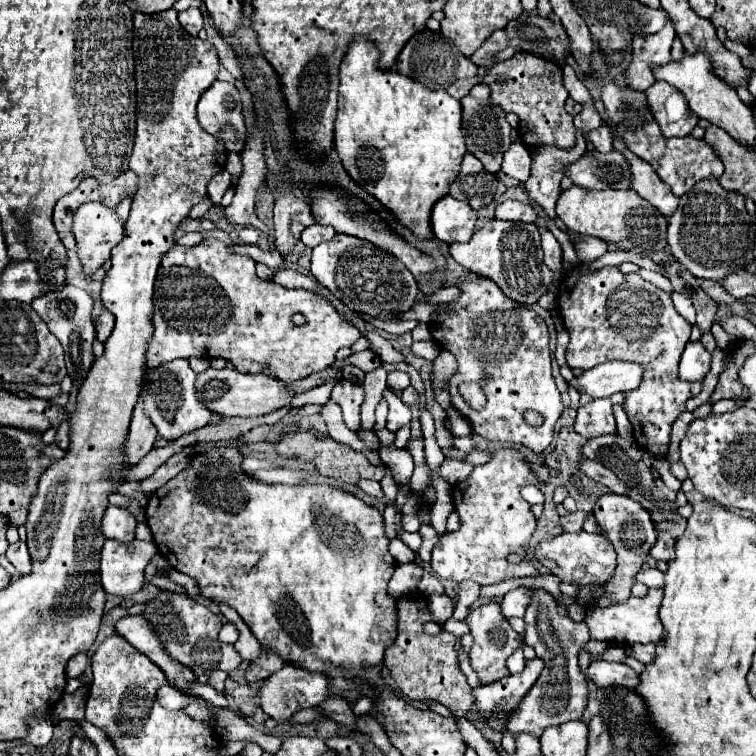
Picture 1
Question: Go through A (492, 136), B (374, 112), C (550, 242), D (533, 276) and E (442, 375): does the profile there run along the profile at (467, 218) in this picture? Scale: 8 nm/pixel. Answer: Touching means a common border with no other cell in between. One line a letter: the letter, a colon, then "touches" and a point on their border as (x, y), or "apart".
A: apart
B: touches (430, 213)
C: apart
D: touches (463, 241)
E: apart

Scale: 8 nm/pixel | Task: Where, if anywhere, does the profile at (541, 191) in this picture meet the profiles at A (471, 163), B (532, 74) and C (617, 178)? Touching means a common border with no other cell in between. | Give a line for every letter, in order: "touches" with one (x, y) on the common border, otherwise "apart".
A: apart
B: touches (557, 147)
C: touches (573, 162)

